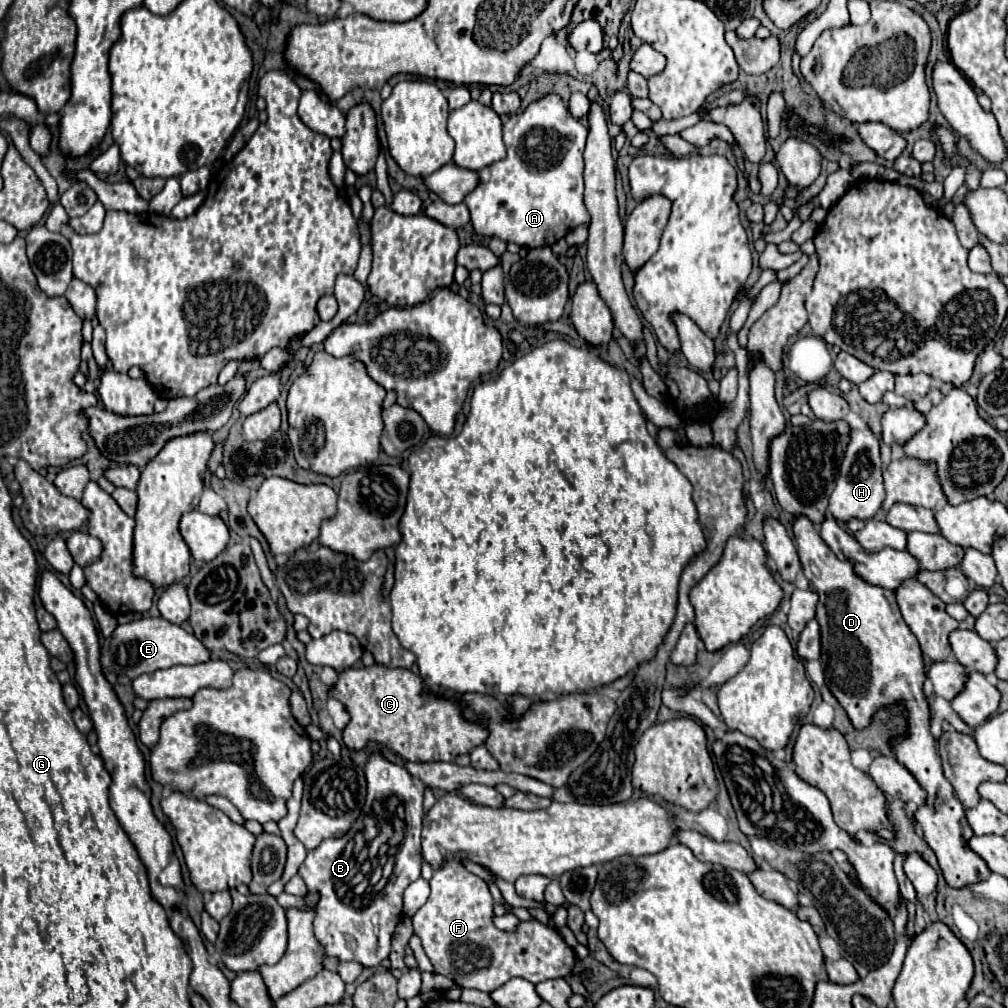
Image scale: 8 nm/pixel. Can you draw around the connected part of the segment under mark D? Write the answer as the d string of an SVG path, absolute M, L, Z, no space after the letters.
M804 516L794 518L792 524L794 524L794 534L796 534L796 544L798 544L804 574L810 580L810 590L818 594L816 620L820 624L820 634L822 634L820 662L824 664L824 676L826 676L832 696L840 702L840 706L846 710L850 722L858 730L866 728L872 722L872 716L878 708L892 706L896 702L902 702L906 706L908 726L906 726L904 734L898 734L894 740L890 740L890 752L916 778L916 782L928 794L926 802L914 812L914 820L922 826L922 832L924 832L922 836L924 836L926 844L934 850L938 864L942 868L942 874L952 888L962 888L972 882L986 880L990 876L986 862L968 848L968 838L972 838L974 832L964 818L964 814L966 814L964 806L958 802L958 798L954 796L954 788L942 774L940 756L934 748L936 738L930 732L930 708L928 708L928 696L924 692L926 672L924 672L924 664L922 664L922 652L916 642L916 636L910 632L910 628L906 626L906 622L896 606L894 592L880 588L880 586L872 586L872 584L864 582L860 576L856 576L852 562L838 560L832 554L832 550L826 546L826 542L820 538L816 526L812 522L808 522L808 518L804 518Z

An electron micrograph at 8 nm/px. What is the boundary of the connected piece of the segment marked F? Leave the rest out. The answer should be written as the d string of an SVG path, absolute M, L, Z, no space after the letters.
M448 861L434 870L429 884L432 892L428 902L412 916L412 922L414 932L420 936L422 948L438 974L452 978L464 988L482 992L492 992L516 976L538 984L572 974L578 962L576 954L556 928L538 920L520 920L516 932L498 930L492 922L494 902L486 882L468 872L459 862Z

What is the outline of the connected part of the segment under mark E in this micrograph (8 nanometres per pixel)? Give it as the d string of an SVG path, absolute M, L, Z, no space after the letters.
M142 618L130 624L120 624L114 634L104 642L102 648L102 670L114 674L126 674L130 680L140 674L154 672L160 668L170 668L178 664L202 664L212 658L212 652L182 626L176 626L164 618Z

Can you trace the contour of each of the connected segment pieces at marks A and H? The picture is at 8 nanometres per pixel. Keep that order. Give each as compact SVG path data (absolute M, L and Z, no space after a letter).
M548 94L532 102L524 112L512 114L504 124L508 156L502 162L478 172L478 186L464 202L472 212L472 226L478 236L498 236L522 248L552 246L580 224L590 224L584 210L584 138L588 128L568 114L566 102Z
M866 426L864 430L850 430L850 442L844 452L844 460L840 464L840 476L836 480L836 488L830 496L828 512L846 522L848 518L860 518L870 520L880 510L882 502L886 498L884 486L882 486L882 460L880 460L880 440L878 436Z

